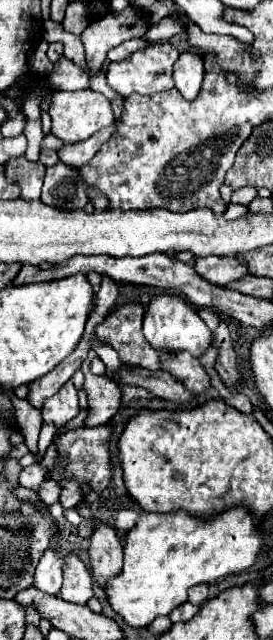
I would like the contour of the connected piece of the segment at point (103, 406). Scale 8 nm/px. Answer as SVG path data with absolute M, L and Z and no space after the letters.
M90 353L84 363L82 363L82 371L86 375L84 381L84 391L88 395L88 417L84 421L86 427L96 427L96 425L104 425L108 423L116 411L120 409L120 389L114 381L110 381L108 377L98 377L90 371L90 361L94 359L94 353Z

